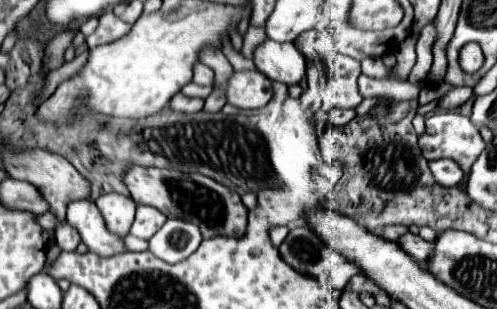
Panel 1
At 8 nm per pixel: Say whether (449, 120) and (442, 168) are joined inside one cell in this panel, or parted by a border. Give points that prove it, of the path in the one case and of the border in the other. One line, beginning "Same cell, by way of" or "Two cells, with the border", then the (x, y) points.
Two cells, with the border (430, 162), (444, 158), (454, 159), (464, 169), (464, 172), (467, 175)

